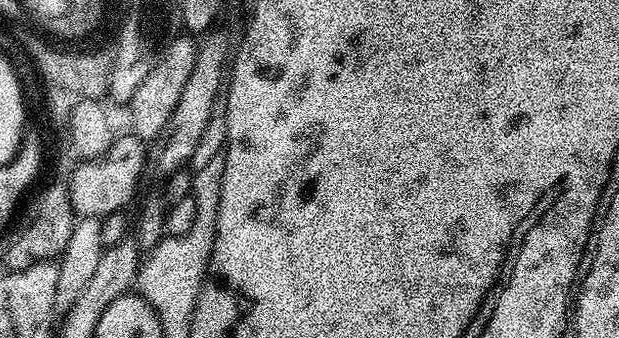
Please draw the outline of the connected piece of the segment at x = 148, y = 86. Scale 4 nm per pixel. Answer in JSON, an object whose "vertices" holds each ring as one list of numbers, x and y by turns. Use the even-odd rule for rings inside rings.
{"vertices":[[180,34,168,41,161,51,156,64,142,78,142,86,134,90,126,111,132,115,131,131,145,142,165,135,173,110,178,106,178,98,182,98,182,90,186,90,186,82,190,82,190,73,194,70,198,44,191,35],[193,40,193,41,192,41]]}

